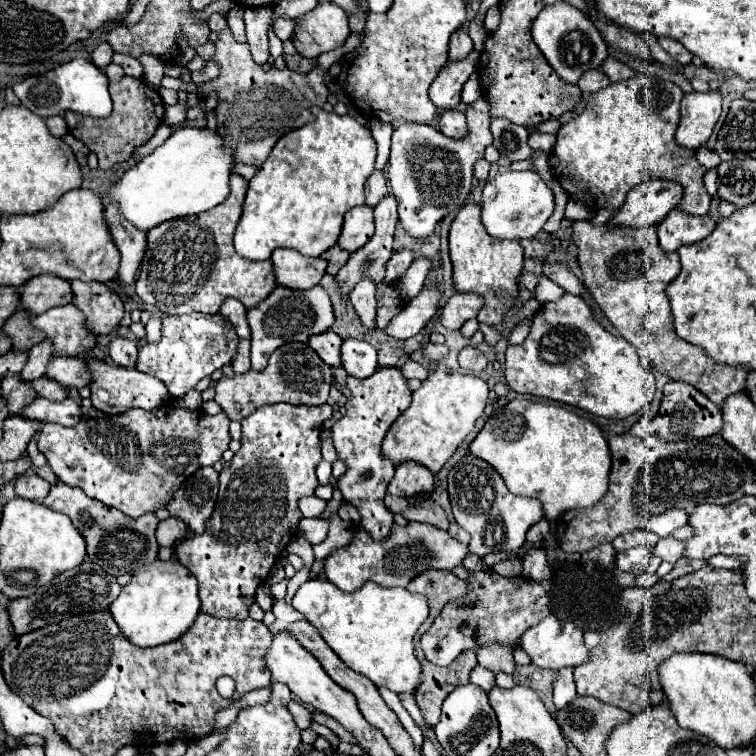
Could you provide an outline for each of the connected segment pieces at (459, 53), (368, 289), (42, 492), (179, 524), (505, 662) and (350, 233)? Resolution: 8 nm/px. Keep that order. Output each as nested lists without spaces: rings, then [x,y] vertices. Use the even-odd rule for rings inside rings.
[[[460,28],[458,32],[452,34],[452,38],[450,38],[450,60],[452,62],[464,60],[472,50],[474,50],[474,46],[472,46],[472,40],[466,30]]]
[[[362,278],[350,292],[350,302],[354,304],[360,320],[366,328],[374,328],[376,320],[376,284],[372,278]]]
[[[28,472],[16,478],[16,494],[22,498],[42,502],[48,492],[50,492],[50,484],[34,472]]]
[[[170,516],[158,524],[156,540],[160,546],[174,546],[174,542],[182,540],[186,534],[188,534],[188,526],[180,518]]]
[[[490,644],[478,648],[478,664],[492,670],[494,674],[506,672],[514,674],[516,662],[514,662],[514,648],[508,644]]]
[[[362,204],[346,212],[338,244],[340,248],[354,252],[362,248],[372,238],[372,234],[374,234],[374,210]]]

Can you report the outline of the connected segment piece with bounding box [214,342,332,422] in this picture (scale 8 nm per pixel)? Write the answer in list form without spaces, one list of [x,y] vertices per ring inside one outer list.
[[[286,342],[276,350],[268,366],[264,370],[248,370],[246,374],[234,374],[232,378],[222,376],[216,384],[216,402],[222,406],[230,420],[244,420],[256,408],[264,404],[306,404],[306,406],[320,406],[328,400],[328,392],[332,386],[332,370],[322,358],[304,342]]]

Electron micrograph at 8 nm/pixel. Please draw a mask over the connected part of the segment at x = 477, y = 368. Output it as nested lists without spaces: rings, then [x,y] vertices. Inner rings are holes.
[[[464,346],[458,354],[460,368],[470,370],[470,372],[482,372],[488,366],[488,358],[474,346]]]

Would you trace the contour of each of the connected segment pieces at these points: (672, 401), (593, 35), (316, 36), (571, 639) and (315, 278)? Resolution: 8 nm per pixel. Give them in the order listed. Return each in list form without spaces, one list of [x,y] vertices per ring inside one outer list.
[[[668,380],[664,386],[664,396],[662,396],[662,406],[658,416],[650,422],[646,430],[642,426],[632,426],[630,434],[636,436],[658,436],[660,440],[680,440],[680,438],[706,438],[712,434],[718,434],[722,430],[722,412],[720,408],[710,402],[700,390],[696,390],[688,382],[680,380]]]
[[[566,2],[544,6],[544,10],[536,16],[532,24],[532,38],[552,66],[552,70],[566,84],[576,84],[584,72],[600,68],[600,64],[608,58],[606,42],[602,40],[596,26],[578,8]]]
[[[322,2],[298,18],[292,42],[304,58],[312,60],[322,52],[340,48],[348,36],[348,14],[334,2]]]
[[[546,616],[544,620],[540,620],[536,626],[528,628],[522,638],[520,638],[520,646],[528,652],[528,656],[532,658],[532,662],[540,668],[550,668],[550,670],[562,670],[566,666],[576,668],[584,662],[588,662],[588,648],[584,646],[583,631],[581,631],[573,622],[560,624],[556,620],[556,616]]]
[[[276,248],[272,252],[272,262],[278,284],[292,288],[308,288],[320,284],[328,264],[324,258],[302,256],[288,248]]]

